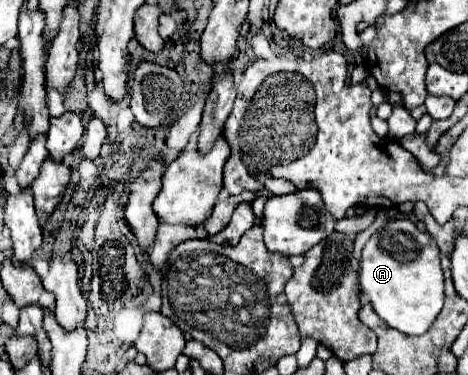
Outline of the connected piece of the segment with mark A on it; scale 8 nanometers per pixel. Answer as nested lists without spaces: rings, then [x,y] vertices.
[[[391,219],[383,229],[371,235],[363,247],[359,281],[377,315],[389,327],[405,335],[425,333],[443,307],[445,295],[439,247],[435,239],[419,231],[411,219]]]

